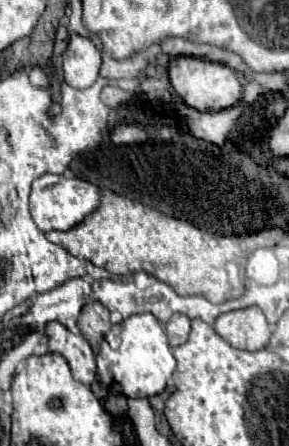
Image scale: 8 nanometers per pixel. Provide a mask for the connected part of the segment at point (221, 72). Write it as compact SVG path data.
M180 55L180 57L170 59L168 73L170 73L170 83L172 83L174 91L180 95L180 99L188 107L194 107L198 111L228 109L228 107L236 105L242 97L242 85L240 85L236 71L230 69L228 65L224 65L224 63L208 61L208 59L202 59L202 57Z

